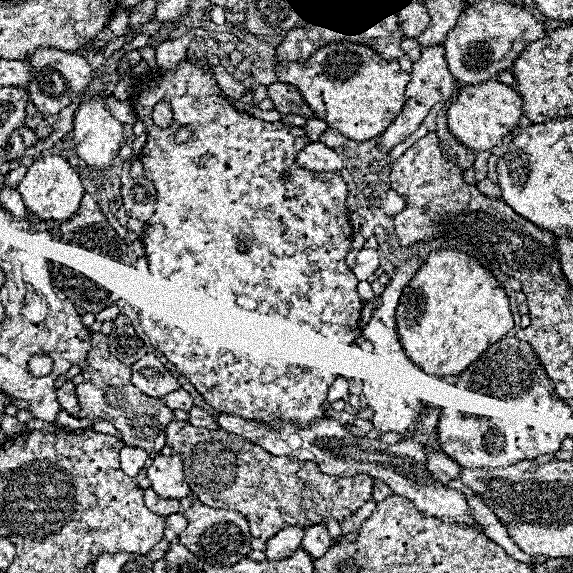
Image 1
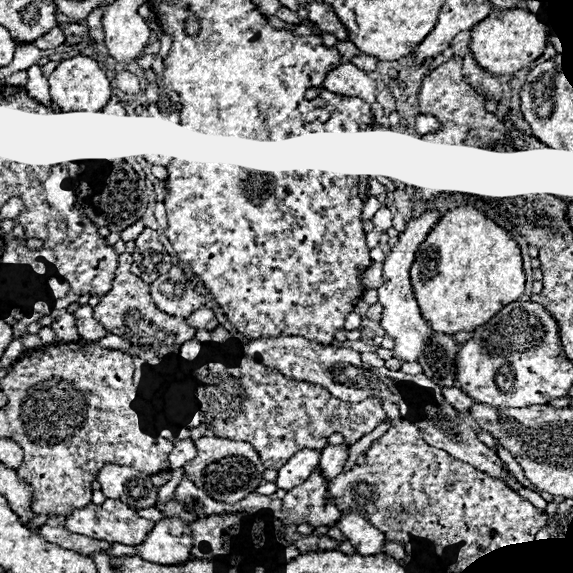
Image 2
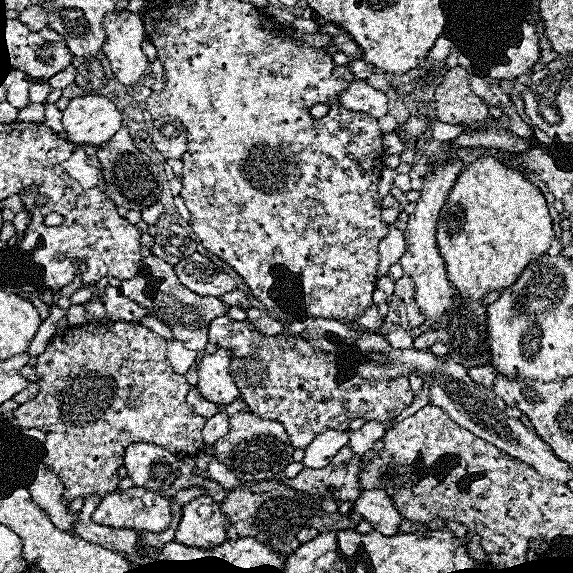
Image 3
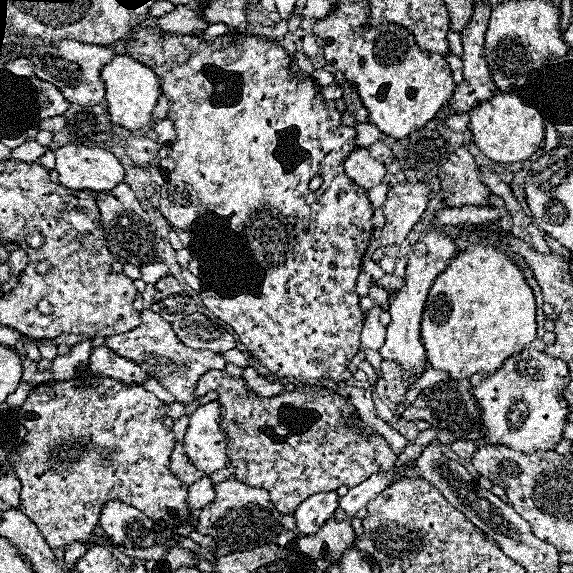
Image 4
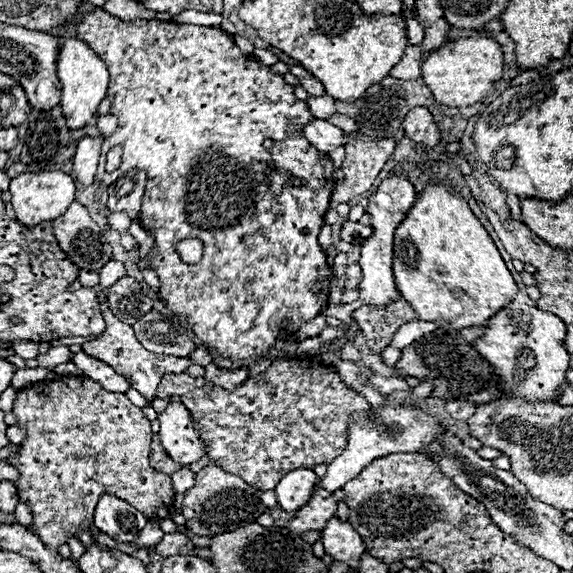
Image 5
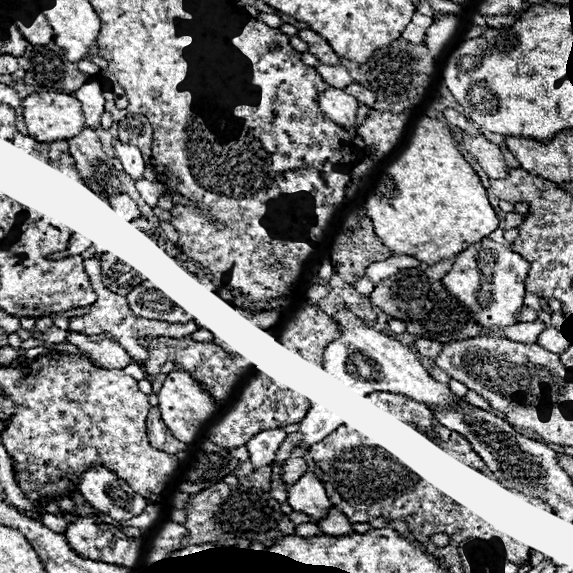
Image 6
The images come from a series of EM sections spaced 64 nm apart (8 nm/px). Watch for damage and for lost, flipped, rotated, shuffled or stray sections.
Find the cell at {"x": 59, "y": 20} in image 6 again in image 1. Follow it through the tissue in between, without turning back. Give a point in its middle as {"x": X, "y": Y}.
{"x": 99, "y": 136}

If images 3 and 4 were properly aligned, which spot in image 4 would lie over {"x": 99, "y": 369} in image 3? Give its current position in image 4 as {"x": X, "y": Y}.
{"x": 77, "y": 424}

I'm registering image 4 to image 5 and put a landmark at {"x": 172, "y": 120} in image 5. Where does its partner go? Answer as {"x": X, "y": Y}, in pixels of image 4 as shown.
{"x": 227, "y": 146}

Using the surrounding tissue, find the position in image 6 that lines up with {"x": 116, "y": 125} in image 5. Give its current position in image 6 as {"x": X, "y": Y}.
{"x": 116, "y": 68}

